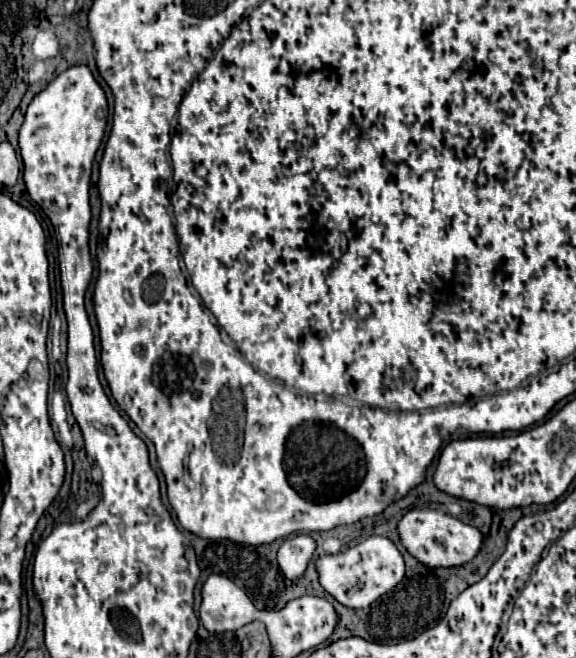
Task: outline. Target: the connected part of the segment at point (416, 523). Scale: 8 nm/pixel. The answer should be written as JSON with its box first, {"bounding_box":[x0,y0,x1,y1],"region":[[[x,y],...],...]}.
{"bounding_box":[398,507,484,567],"region":[[[428,507],[411,508],[400,519],[398,533],[408,553],[414,555],[426,567],[460,567],[472,561],[484,545],[484,535],[480,529],[466,525],[452,515]]]}

